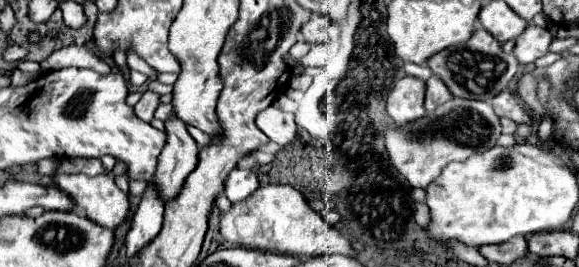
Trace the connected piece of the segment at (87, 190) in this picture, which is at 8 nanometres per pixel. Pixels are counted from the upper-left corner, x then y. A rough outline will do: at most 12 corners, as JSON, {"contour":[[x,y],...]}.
{"contour":[[112,175],[56,177],[92,221],[120,227],[128,193]]}

